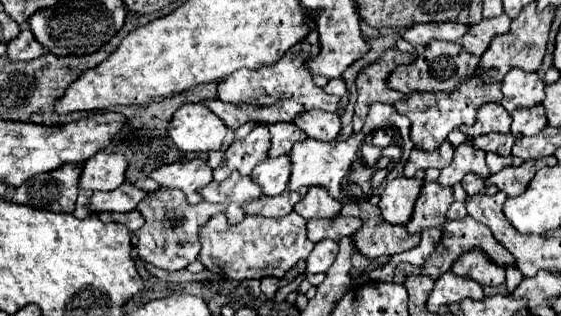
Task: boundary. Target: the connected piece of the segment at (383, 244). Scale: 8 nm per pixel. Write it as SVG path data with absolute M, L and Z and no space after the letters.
M353 201L345 203L341 209L343 215L355 215L363 223L353 235L353 243L357 249L369 257L381 255L395 255L413 249L419 243L419 235L407 233L405 225L389 225L381 215L379 209L367 201Z

